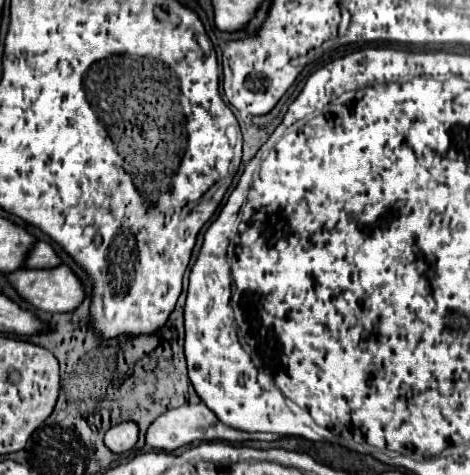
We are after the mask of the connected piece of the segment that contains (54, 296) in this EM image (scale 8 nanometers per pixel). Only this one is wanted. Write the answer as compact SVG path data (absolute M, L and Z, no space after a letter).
M58 266L52 270L18 270L14 274L8 274L20 296L30 302L34 308L44 312L74 312L86 298L84 282L78 278L78 274L68 266Z

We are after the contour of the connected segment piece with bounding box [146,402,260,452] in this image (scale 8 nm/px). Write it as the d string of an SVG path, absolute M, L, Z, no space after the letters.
M184 404L180 408L174 408L166 414L162 414L158 420L154 420L154 424L148 428L146 432L146 442L150 448L158 448L158 450L166 450L166 452L174 452L186 444L196 444L196 442L210 442L210 440L226 440L226 442L242 442L242 440L256 440L260 436L250 434L250 432L242 432L242 430L234 430L230 426L224 426L216 414L206 406L206 404Z

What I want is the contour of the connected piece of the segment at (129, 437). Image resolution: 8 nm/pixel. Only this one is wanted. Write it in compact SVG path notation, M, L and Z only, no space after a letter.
M132 420L116 424L114 428L110 428L110 430L106 432L104 442L106 442L106 446L108 446L112 452L116 452L116 454L130 450L130 448L138 442L138 424L132 422Z

